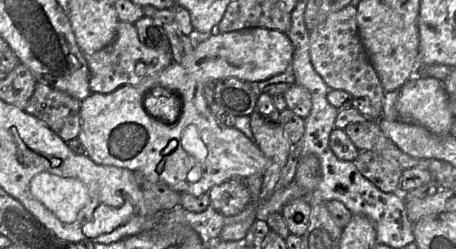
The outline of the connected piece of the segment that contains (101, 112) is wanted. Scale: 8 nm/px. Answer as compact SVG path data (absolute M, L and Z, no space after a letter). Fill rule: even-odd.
M256 27L211 35L194 48L189 65L172 62L138 85L124 85L108 94L92 92L80 102L81 126L77 139L86 149L90 159L97 164L126 168L150 182L163 183L179 193L190 193L197 197L227 180L244 180L255 174L263 174L268 163L265 155L255 141L250 140L243 132L217 121L205 101L203 86L208 81L223 78L238 78L246 82L266 80L288 69L292 56L291 40L284 32L278 30ZM157 87L174 91L181 100L180 114L174 122L169 122L170 119L162 107L148 101L154 93L153 89Z

